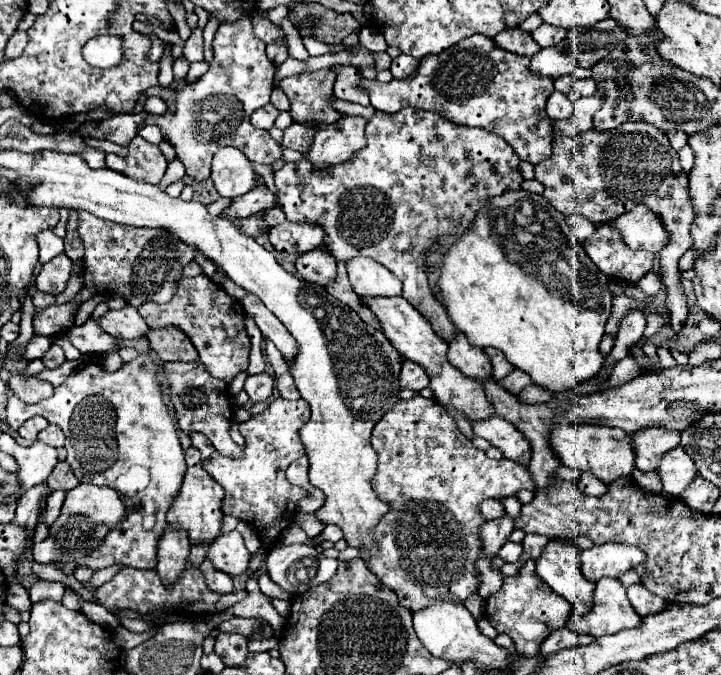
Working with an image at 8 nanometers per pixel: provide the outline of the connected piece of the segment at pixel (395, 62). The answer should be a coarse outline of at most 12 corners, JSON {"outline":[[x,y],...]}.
{"outline":[[400,54],[392,60],[392,76],[406,78],[416,72],[418,60]]}

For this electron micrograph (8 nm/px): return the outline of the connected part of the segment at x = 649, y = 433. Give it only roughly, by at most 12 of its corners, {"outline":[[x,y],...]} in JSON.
{"outline":[[660,426],[628,434],[640,470],[656,470],[680,434]]}

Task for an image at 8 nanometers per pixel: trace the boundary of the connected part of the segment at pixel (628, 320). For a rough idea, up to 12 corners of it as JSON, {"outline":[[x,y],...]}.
{"outline":[[632,310],[620,322],[616,344],[606,364],[628,356],[642,338],[646,316]]}

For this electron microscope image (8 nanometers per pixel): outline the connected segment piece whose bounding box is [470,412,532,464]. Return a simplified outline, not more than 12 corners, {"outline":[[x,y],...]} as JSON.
{"outline":[[492,412],[470,420],[474,434],[510,460],[530,462],[528,438]]}

